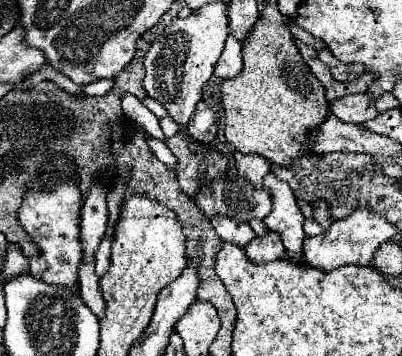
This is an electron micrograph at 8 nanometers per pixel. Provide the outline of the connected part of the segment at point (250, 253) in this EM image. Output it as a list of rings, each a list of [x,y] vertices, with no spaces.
[[[268,233],[266,237],[256,237],[252,245],[244,249],[244,255],[252,263],[266,263],[266,261],[280,259],[282,253],[284,253],[284,245],[276,233]]]

